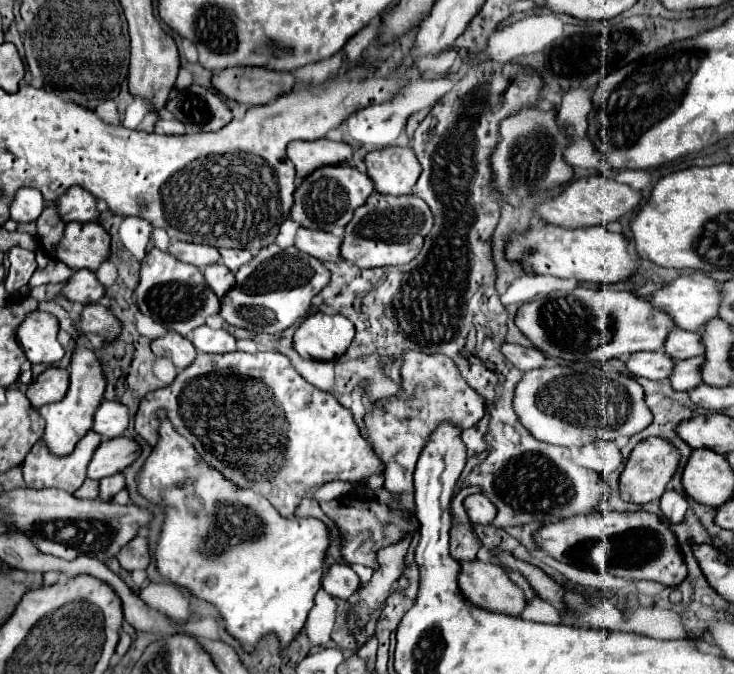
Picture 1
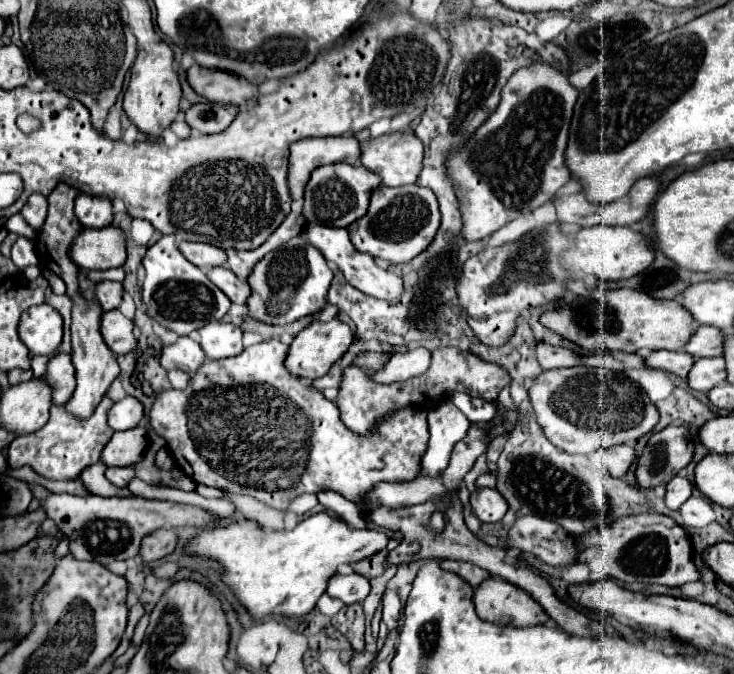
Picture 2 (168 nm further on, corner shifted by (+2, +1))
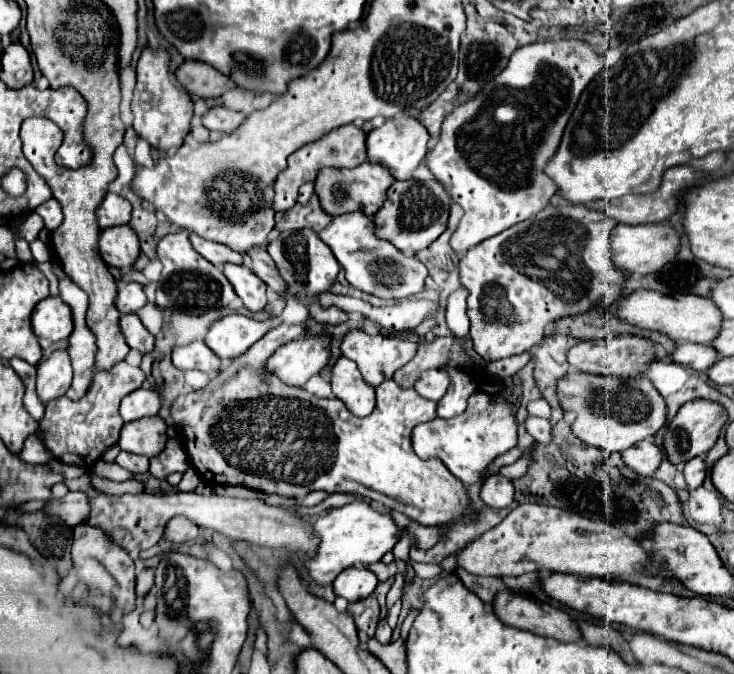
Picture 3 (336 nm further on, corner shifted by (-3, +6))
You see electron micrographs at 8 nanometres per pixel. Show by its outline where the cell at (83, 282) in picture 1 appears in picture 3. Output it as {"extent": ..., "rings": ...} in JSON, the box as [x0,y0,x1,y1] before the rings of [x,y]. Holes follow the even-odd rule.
{"extent":[117,283,147,315],"rings":[[[127,283],[119,289],[117,309],[121,311],[121,315],[137,313],[141,307],[145,307],[145,303],[147,303],[147,297],[141,283]]]}

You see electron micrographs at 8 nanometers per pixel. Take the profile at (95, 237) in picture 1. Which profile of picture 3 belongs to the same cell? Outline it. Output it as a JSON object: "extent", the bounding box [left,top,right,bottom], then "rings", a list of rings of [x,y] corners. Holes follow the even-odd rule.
{"extent":[99,225,141,269],"rings":[[[119,225],[111,229],[103,229],[99,237],[99,251],[103,259],[117,269],[131,267],[141,255],[139,239],[129,225]]]}

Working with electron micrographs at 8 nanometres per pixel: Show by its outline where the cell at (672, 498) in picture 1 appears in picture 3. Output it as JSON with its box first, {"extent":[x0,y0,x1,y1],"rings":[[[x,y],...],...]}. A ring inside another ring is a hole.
{"extent":[683,457,707,491],"rings":[[[701,457],[697,459],[691,459],[689,463],[685,463],[685,469],[683,469],[683,475],[685,475],[685,481],[687,481],[687,489],[693,491],[697,489],[699,485],[703,485],[703,479],[707,475],[707,465]]]}

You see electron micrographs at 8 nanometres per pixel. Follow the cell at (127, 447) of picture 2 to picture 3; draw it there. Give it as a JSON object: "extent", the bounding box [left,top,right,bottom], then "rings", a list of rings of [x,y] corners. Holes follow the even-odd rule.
{"extent":[119,417,167,457],"rings":[[[145,417],[139,421],[129,421],[121,429],[119,447],[129,453],[155,457],[165,449],[167,425],[161,417]]]}

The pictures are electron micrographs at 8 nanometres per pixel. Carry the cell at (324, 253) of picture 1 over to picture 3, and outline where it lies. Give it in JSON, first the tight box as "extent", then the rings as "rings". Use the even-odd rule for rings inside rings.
{"extent":[319,213,427,301],"rings":[[[353,213],[353,215],[339,215],[333,217],[331,225],[325,227],[319,237],[331,247],[333,255],[345,269],[347,281],[369,295],[381,297],[385,301],[391,299],[407,299],[417,295],[427,277],[427,267],[413,255],[405,255],[397,247],[393,247],[385,239],[377,239],[375,235],[375,223],[371,217]]]}

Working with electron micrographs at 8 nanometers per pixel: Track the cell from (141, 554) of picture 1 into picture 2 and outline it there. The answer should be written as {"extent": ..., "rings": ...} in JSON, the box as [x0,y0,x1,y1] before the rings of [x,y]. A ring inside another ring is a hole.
{"extent":[138,528,176,564],"rings":[[[160,528],[142,538],[138,556],[142,558],[142,562],[150,564],[150,562],[156,562],[156,560],[168,556],[174,550],[176,550],[176,532],[168,530],[168,528]]]}

